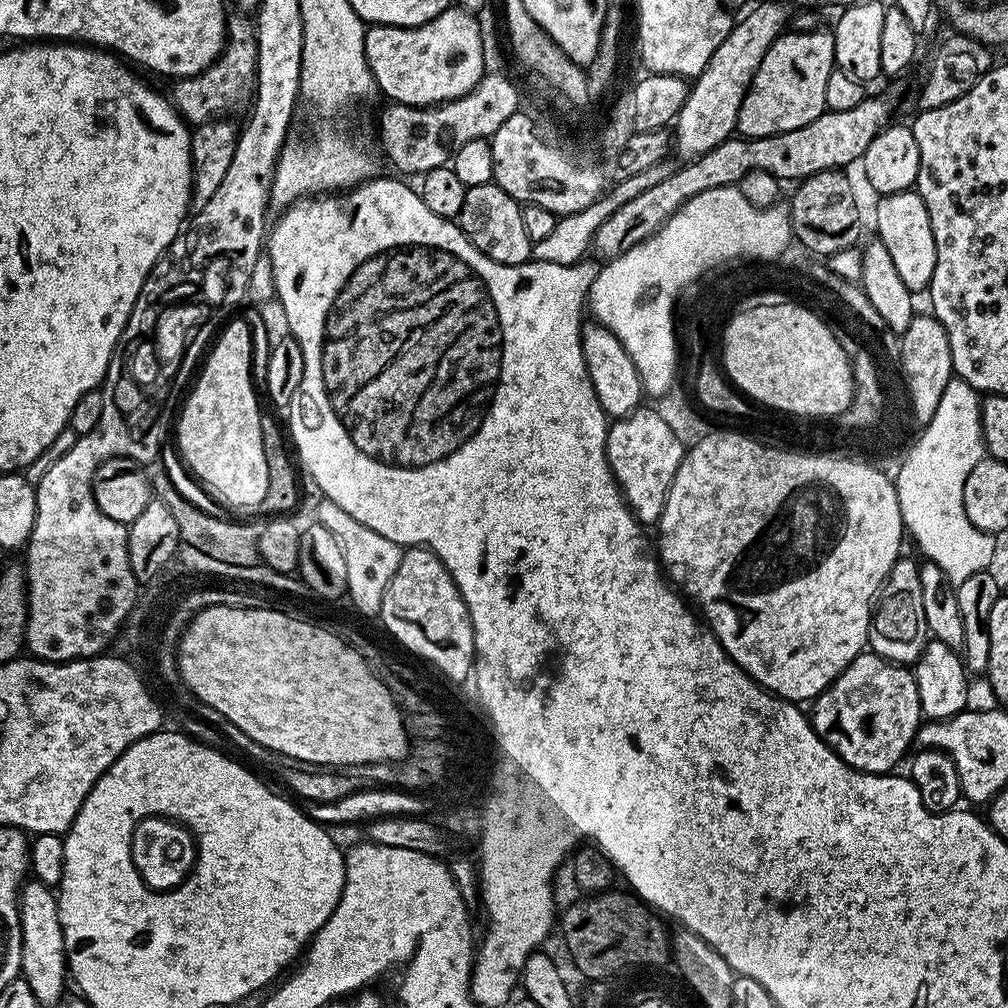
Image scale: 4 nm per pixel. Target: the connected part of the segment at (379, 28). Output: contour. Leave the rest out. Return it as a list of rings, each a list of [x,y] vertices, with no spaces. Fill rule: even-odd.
[[[450,6],[442,14],[438,14],[429,24],[423,24],[417,28],[395,28],[389,24],[371,25],[364,33],[364,45],[366,46],[366,62],[368,69],[372,71],[373,78],[376,79],[376,87],[382,93],[385,92],[389,101],[397,104],[409,104],[415,108],[431,108],[434,104],[445,104],[448,100],[457,100],[466,95],[474,88],[480,79],[486,74],[484,68],[484,36],[480,33],[480,24],[476,21],[477,17],[471,12],[467,12],[459,6]]]

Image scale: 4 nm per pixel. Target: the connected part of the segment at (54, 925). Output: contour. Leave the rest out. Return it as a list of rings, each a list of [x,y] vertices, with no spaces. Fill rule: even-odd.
[[[35,878],[23,885],[20,893],[20,925],[22,926],[22,979],[30,986],[37,1005],[59,1005],[64,992],[64,979],[70,973],[64,954],[64,935],[60,921],[60,902],[57,893]]]

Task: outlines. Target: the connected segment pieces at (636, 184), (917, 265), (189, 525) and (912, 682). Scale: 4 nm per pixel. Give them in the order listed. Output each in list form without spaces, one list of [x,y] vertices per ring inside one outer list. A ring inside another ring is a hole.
[[[672,154],[664,157],[654,166],[647,167],[646,170],[639,171],[638,174],[624,176],[621,181],[614,187],[612,185],[590,206],[584,207],[582,211],[575,212],[572,215],[559,217],[556,221],[554,231],[547,238],[542,238],[540,242],[532,246],[532,260],[554,262],[557,267],[571,267],[579,260],[582,254],[591,247],[592,239],[597,232],[598,226],[614,214],[615,210],[621,209],[626,202],[636,198],[638,194],[642,194],[645,190],[650,190],[657,183],[661,183],[663,179],[670,178],[676,174],[684,165],[685,159],[678,155]]]
[[[914,190],[895,192],[889,196],[880,196],[876,204],[875,235],[890,250],[890,258],[913,294],[920,294],[928,287],[934,274],[936,247],[934,234],[930,230],[930,214],[926,214],[926,206],[922,198]]]
[[[157,458],[147,465],[148,480],[152,484],[155,499],[170,506],[170,514],[174,514],[174,522],[178,522],[178,534],[181,541],[194,550],[203,550],[210,558],[218,558],[221,562],[230,562],[230,566],[238,568],[256,568],[261,563],[260,538],[257,529],[248,524],[239,524],[236,520],[223,520],[220,516],[211,516],[208,512],[200,512],[196,504],[191,504],[176,489],[174,481],[168,477],[168,468],[163,459]]]
[[[859,652],[845,668],[832,679],[826,691],[820,693],[810,704],[812,728],[850,767],[860,772],[888,774],[912,747],[912,739],[922,723],[920,699],[916,677],[905,665],[894,664],[877,652]]]

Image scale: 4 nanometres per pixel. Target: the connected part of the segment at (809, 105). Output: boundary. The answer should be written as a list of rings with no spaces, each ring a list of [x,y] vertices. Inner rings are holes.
[[[788,30],[768,47],[738,110],[736,132],[741,137],[757,140],[770,134],[782,134],[786,130],[798,130],[798,126],[806,126],[806,122],[814,122],[814,118],[818,118],[826,111],[826,81],[834,70],[836,51],[833,33],[824,31]]]

